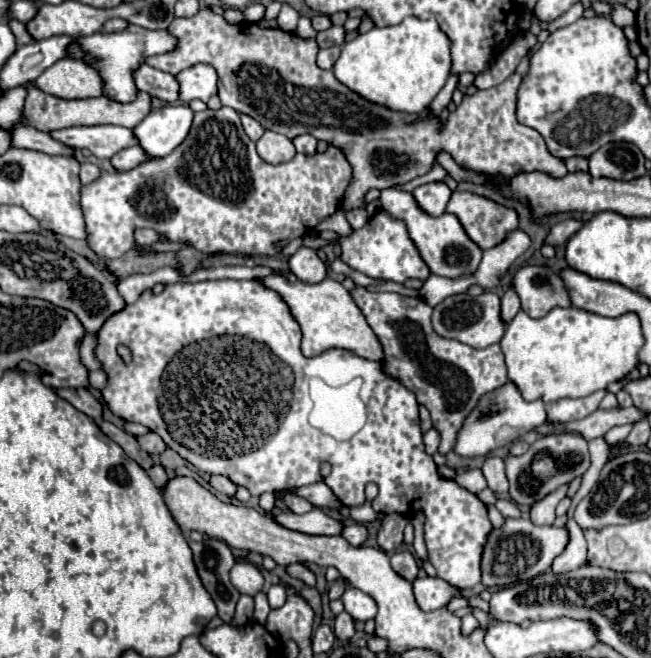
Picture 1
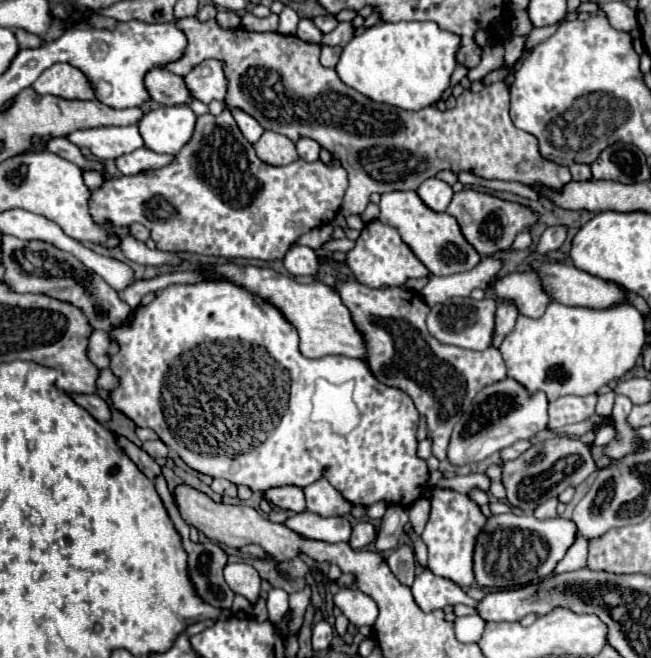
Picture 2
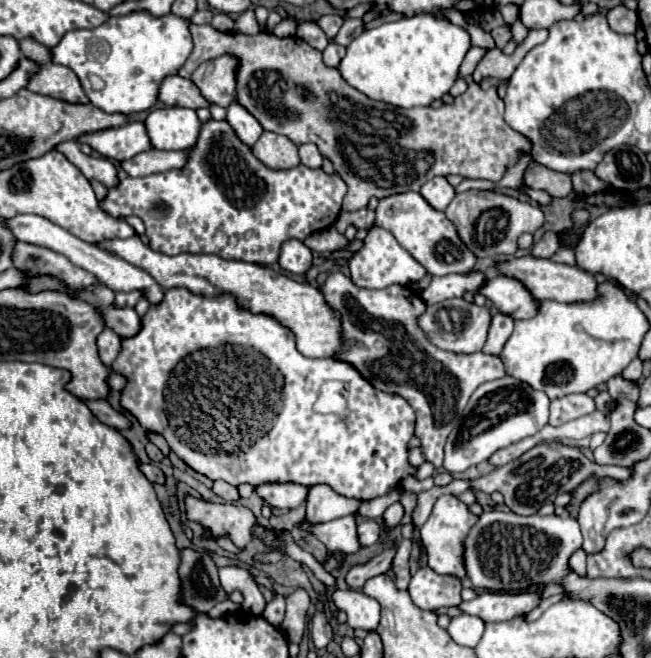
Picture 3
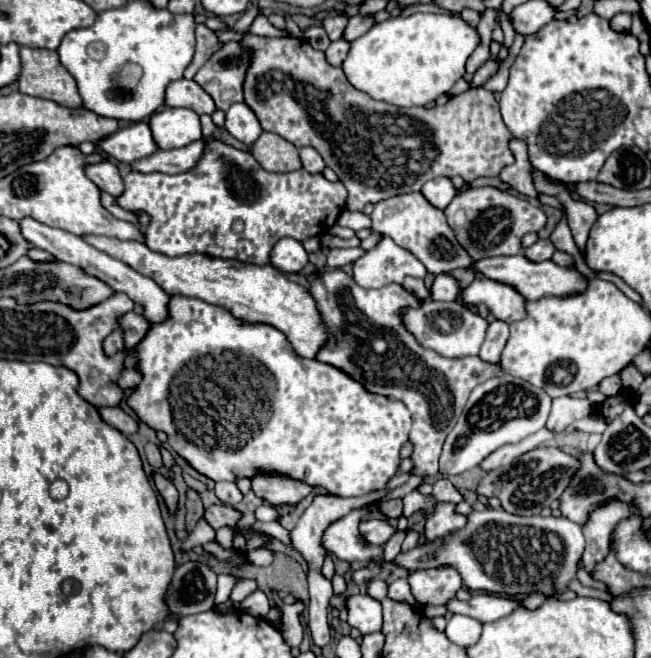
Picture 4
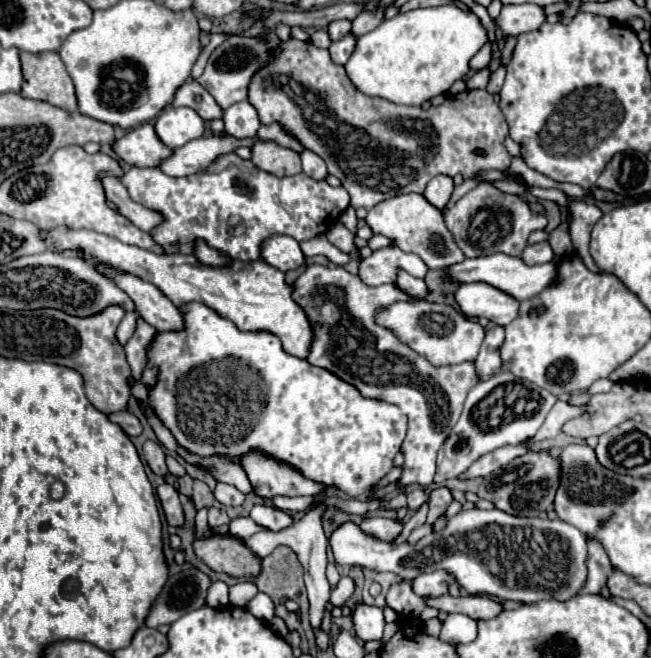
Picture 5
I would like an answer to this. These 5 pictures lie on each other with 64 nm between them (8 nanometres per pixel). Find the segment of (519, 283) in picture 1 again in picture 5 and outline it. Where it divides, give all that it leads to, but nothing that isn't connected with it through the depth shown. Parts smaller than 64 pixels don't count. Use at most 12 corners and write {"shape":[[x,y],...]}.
{"shape":[[482,282],[462,284],[454,298],[464,316],[498,326],[516,318],[518,306]]}

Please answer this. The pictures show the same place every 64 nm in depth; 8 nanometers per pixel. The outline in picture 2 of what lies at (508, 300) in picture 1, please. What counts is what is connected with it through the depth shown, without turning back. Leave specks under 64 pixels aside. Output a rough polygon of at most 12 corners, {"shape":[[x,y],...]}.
{"shape":[[498,302],[492,346],[498,348],[518,318],[516,306]]}

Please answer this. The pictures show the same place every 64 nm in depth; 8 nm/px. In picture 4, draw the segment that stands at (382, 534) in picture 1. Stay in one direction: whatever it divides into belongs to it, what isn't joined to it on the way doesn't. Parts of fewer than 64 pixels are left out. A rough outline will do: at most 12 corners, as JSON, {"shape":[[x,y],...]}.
{"shape":[[400,498],[384,500],[378,510],[388,518],[398,518],[402,514]]}

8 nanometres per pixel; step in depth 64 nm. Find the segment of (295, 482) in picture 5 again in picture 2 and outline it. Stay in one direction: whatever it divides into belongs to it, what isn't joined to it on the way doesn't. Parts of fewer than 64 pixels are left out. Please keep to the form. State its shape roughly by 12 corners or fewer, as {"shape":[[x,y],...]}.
{"shape":[[270,488],[262,496],[282,508],[304,512],[304,490]]}

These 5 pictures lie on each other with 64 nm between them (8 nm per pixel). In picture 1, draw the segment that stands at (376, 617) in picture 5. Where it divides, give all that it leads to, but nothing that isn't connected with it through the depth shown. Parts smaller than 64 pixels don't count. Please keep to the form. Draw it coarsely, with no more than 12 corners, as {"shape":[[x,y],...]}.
{"shape":[[346,588],[344,610],[360,622],[376,616],[376,604],[358,588]]}

